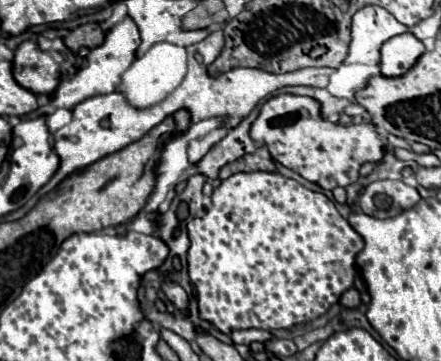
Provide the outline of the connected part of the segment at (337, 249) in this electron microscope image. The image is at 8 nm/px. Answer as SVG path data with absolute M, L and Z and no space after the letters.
M253 171L253 173L235 173L229 179L221 181L221 185L213 191L213 205L211 209L207 209L207 213L199 219L193 219L191 223L187 223L187 231L189 231L189 251L187 251L187 271L191 277L191 283L197 291L197 305L199 305L199 317L209 321L215 329L219 329L225 335L231 335L231 331L235 329L265 329L265 331L273 331L273 329L291 329L295 325L303 325L309 323L313 319L317 319L319 315L327 313L327 309L339 301L339 297L343 295L343 291L347 291L351 285L354 285L356 267L355 260L357 253L363 249L363 239L361 235L347 223L347 219L343 219L337 211L337 207L333 205L333 201L329 201L323 193L315 193L305 189L303 185L299 185L293 179L287 179L279 173L267 173L267 171Z

